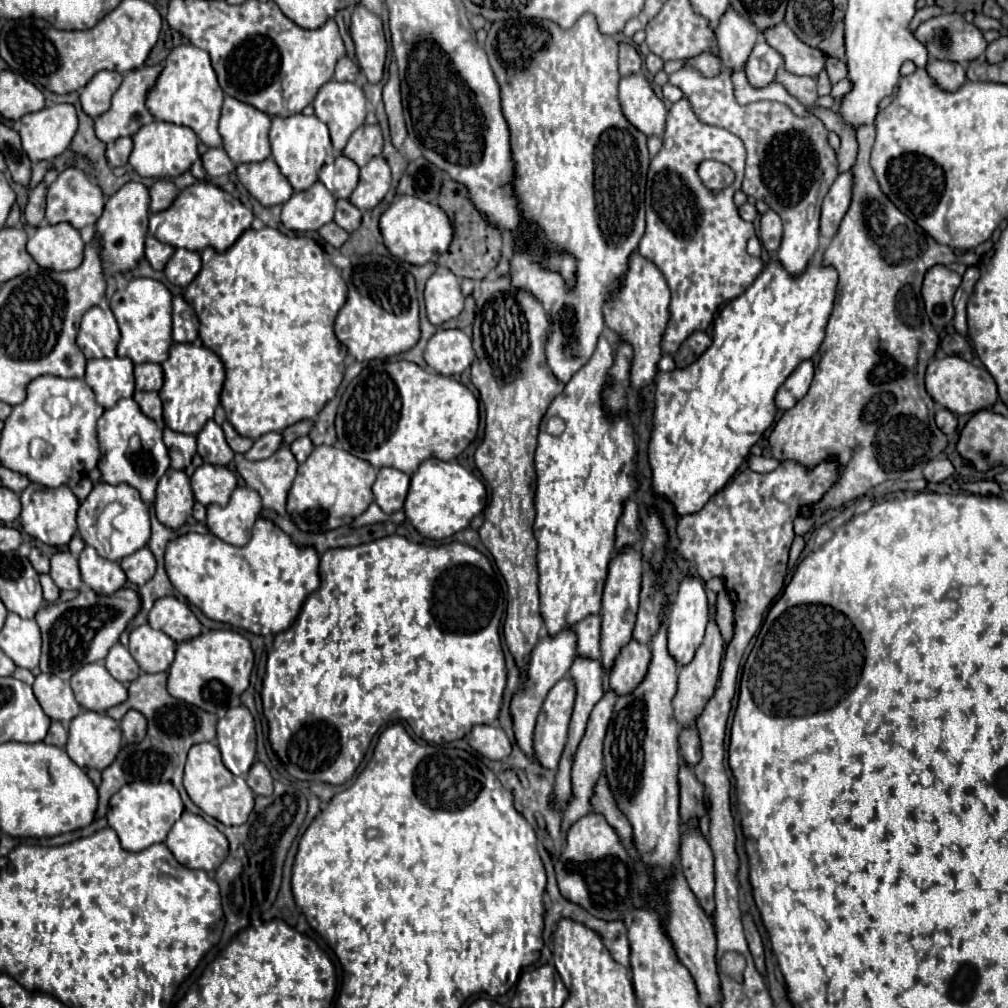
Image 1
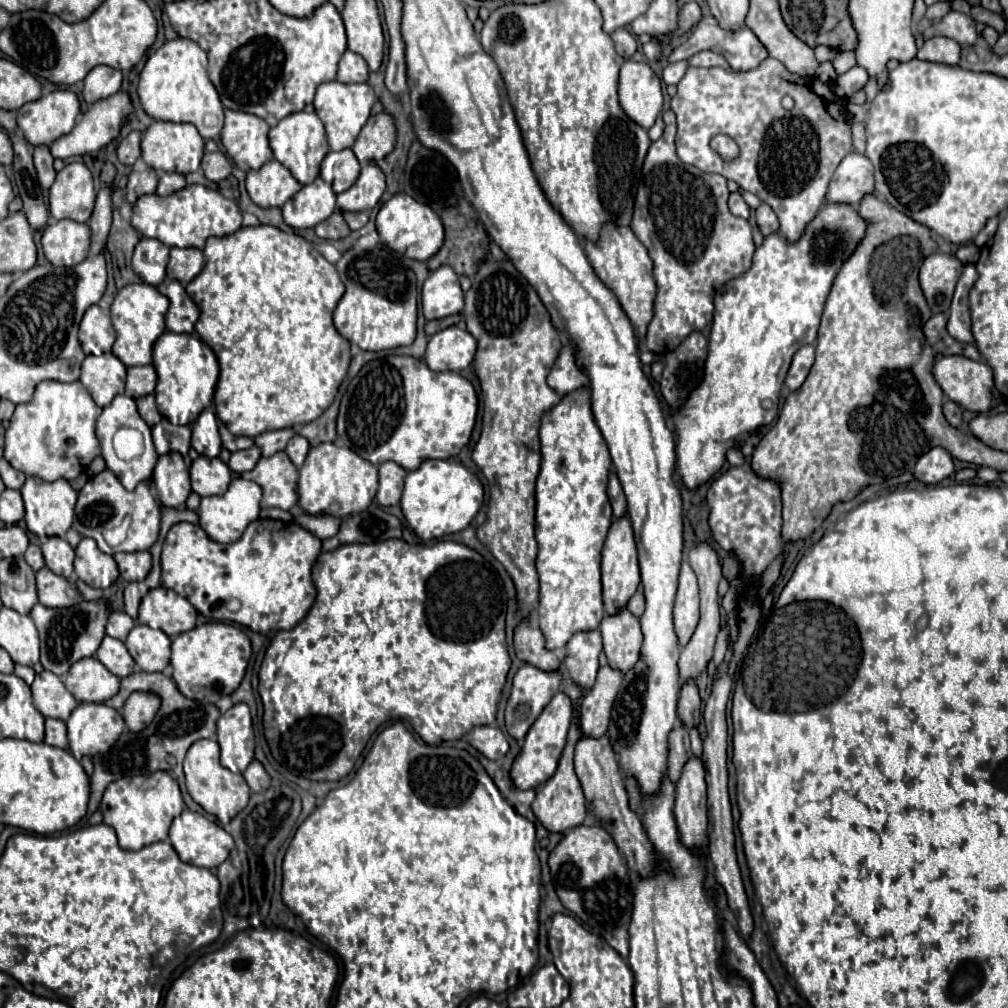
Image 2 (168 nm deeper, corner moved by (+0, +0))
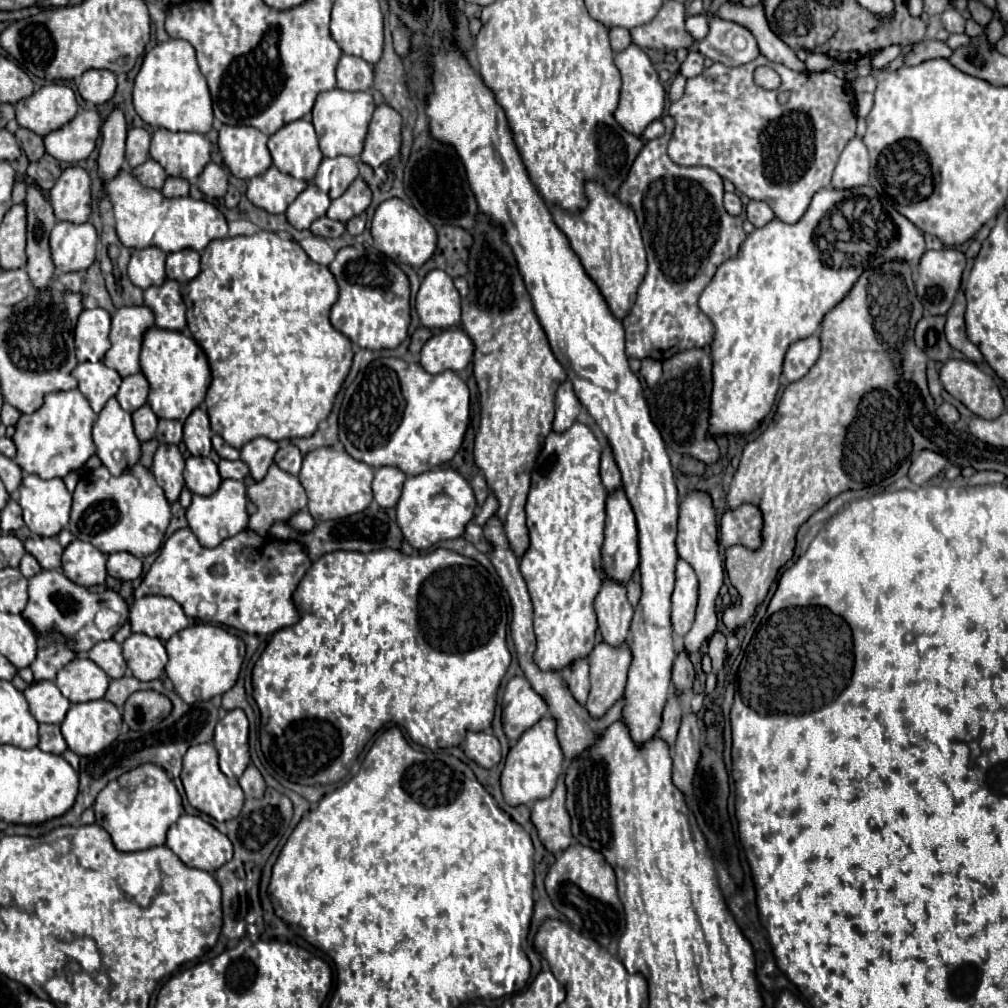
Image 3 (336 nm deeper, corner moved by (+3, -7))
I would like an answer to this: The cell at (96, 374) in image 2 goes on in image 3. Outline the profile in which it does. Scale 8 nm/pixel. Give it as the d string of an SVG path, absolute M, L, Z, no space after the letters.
M102 361L78 363L72 375L78 381L78 389L84 393L96 413L100 413L106 401L118 393L122 381L122 377L114 369L106 367Z

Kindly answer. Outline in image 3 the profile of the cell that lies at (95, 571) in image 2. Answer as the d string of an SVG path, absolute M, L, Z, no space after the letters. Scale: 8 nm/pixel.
M74 539L62 555L64 575L82 587L104 585L106 581L106 555L98 551L92 543L82 543Z

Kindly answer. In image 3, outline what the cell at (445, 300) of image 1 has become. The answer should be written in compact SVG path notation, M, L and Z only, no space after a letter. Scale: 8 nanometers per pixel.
M434 269L422 279L416 311L428 329L450 329L460 323L460 295L446 271Z

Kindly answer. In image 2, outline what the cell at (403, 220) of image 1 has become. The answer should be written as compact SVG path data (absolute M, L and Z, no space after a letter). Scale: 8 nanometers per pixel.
M403 192L395 194L391 200L387 200L381 206L375 225L383 244L413 260L421 260L421 262L429 260L443 244L443 224L439 216L427 204L421 204L411 196L405 196Z

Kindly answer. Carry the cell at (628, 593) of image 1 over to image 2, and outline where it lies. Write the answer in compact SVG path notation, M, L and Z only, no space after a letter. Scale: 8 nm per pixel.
M629 516L613 518L611 528L607 532L607 540L603 546L603 562L601 562L601 580L603 580L603 604L607 614L615 614L629 602L629 596L637 590L639 578L639 562L637 562L637 548L633 538L633 528Z

